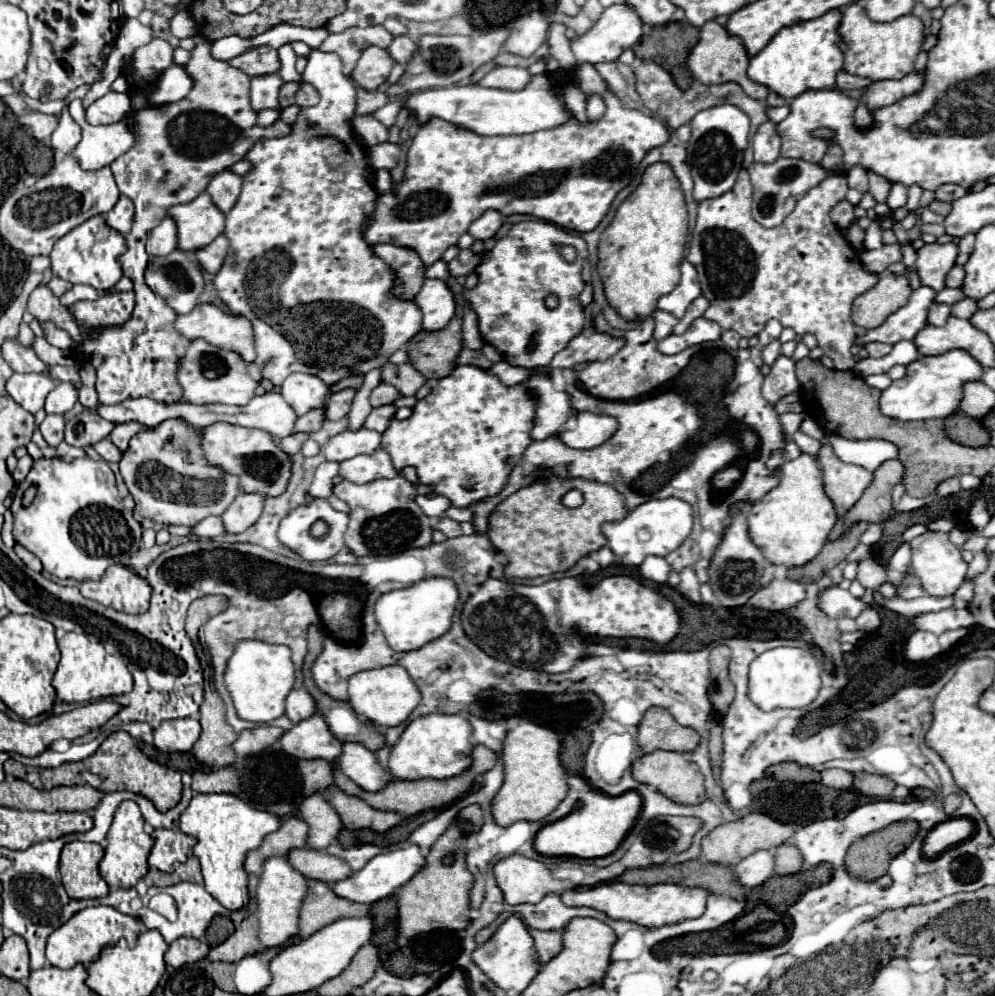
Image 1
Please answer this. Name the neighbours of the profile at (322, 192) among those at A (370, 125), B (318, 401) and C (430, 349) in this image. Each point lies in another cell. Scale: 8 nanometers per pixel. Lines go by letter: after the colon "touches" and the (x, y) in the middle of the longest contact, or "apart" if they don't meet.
A: touches (353, 126)
B: touches (307, 373)
C: touches (412, 337)

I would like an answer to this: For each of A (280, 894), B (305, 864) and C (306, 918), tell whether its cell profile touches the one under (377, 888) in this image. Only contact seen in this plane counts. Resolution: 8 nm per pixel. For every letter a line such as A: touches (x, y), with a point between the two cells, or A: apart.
A: apart
B: touches (342, 877)
C: touches (347, 899)

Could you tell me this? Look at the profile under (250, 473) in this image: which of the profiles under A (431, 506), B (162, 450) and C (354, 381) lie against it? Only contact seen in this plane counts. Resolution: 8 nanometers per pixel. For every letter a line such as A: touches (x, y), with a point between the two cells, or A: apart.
A: apart
B: touches (217, 464)
C: apart

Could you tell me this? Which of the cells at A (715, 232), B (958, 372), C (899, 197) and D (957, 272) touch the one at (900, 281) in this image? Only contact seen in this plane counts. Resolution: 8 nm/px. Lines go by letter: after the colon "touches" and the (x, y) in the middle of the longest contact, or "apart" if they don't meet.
A: touches (855, 298)
B: apart
C: apart
D: apart

